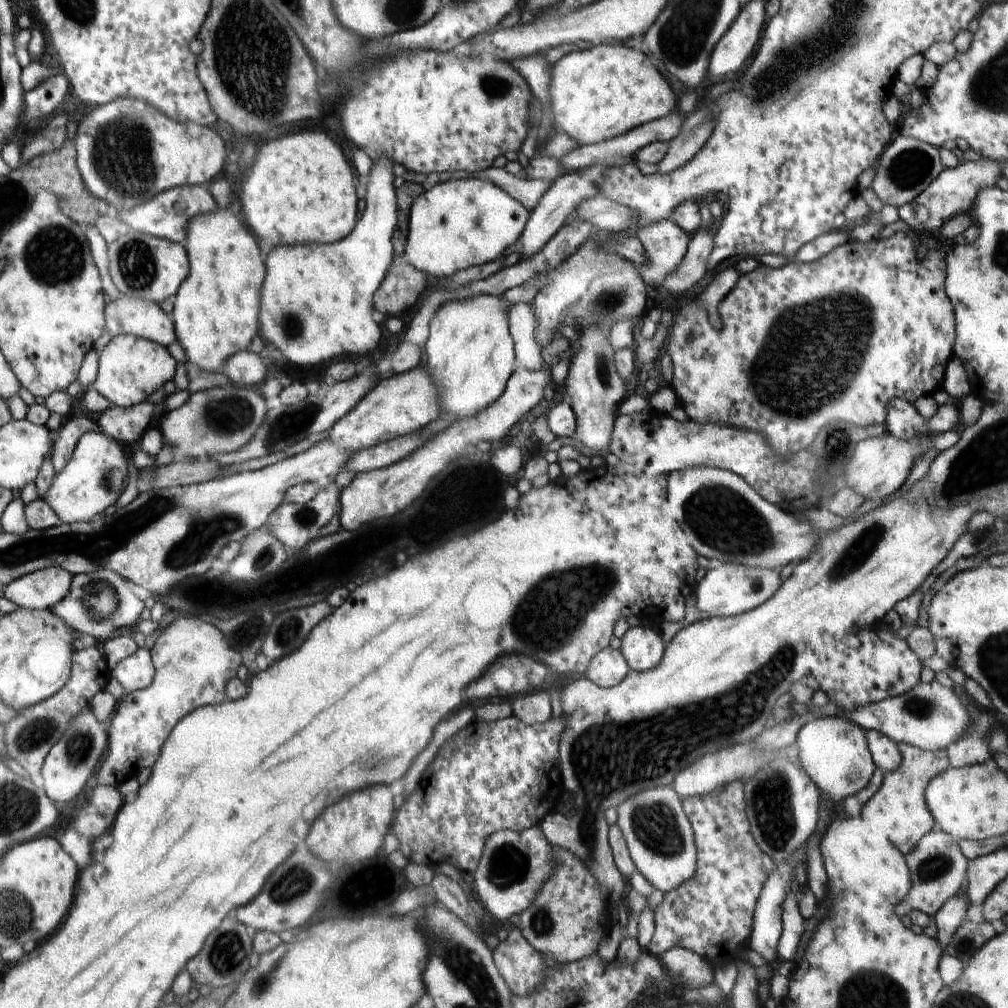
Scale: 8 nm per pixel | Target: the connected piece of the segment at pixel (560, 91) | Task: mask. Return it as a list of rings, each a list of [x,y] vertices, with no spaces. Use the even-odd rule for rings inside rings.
[[[596,45],[586,51],[572,52],[563,58],[561,58],[554,66],[552,66],[552,81],[549,83],[549,110],[551,111],[551,120],[556,131],[559,130],[565,133],[568,137],[571,137],[578,145],[596,145],[608,141],[609,139],[627,134],[630,130],[640,127],[646,124],[646,122],[652,122],[656,118],[662,118],[666,114],[670,113],[672,106],[674,106],[674,94],[668,86],[668,82],[662,78],[662,74],[658,72],[658,68],[652,64],[652,60],[644,54],[644,52],[638,52],[638,50],[632,50],[628,46],[624,45]]]

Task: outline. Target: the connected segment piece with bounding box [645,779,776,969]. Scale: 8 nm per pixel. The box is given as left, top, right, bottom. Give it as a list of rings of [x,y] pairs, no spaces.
[[[740,779],[707,796],[684,798],[681,804],[694,834],[696,872],[679,888],[664,893],[664,901],[655,909],[656,931],[645,950],[660,957],[669,949],[684,948],[716,969],[723,962],[737,963],[749,948],[754,907],[776,864],[752,837]]]

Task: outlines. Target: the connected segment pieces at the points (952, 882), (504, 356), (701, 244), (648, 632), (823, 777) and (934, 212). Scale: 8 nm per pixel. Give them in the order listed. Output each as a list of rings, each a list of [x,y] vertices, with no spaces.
[[[934,830],[920,838],[916,849],[905,857],[905,862],[912,876],[912,888],[899,905],[894,907],[898,918],[909,915],[912,910],[920,910],[928,917],[935,916],[966,882],[968,861],[959,850],[958,840],[943,831]]]
[[[480,294],[469,299],[454,299],[439,305],[436,314],[430,320],[430,338],[426,342],[426,366],[433,381],[441,392],[441,403],[443,404],[440,416],[449,416],[452,422],[458,422],[462,418],[476,416],[488,404],[496,402],[507,381],[512,376],[512,367],[517,359],[514,342],[508,330],[508,312],[512,308],[503,296]]]
[[[715,228],[699,229],[691,240],[683,262],[663,285],[669,292],[682,293],[689,290],[707,274],[709,259],[714,249]]]
[[[642,625],[629,628],[621,640],[620,653],[632,671],[653,670],[660,665],[666,645],[657,629],[645,628]]]
[[[842,714],[817,716],[798,732],[796,744],[805,774],[832,800],[832,808],[845,797],[869,784],[876,766],[869,752],[865,732]]]
[[[981,158],[979,162],[960,161],[957,167],[943,168],[940,175],[912,203],[908,202],[897,210],[899,218],[917,234],[932,234],[940,229],[949,219],[958,214],[973,210],[976,194],[986,187],[994,187],[1001,177],[1000,164]]]

